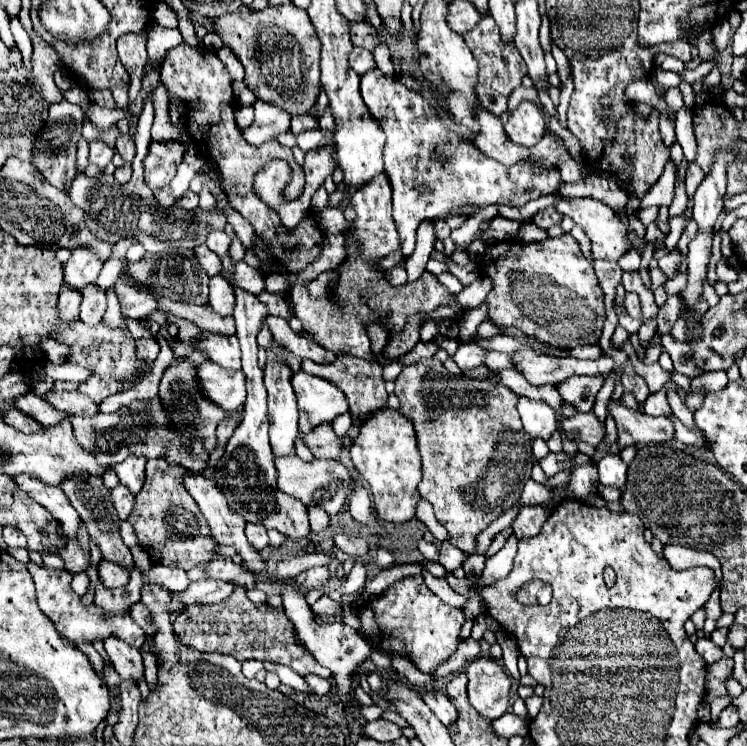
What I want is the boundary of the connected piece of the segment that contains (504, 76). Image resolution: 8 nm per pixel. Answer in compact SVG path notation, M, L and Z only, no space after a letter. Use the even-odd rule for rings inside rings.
M484 16L480 20L480 24L476 24L476 28L472 28L468 34L466 34L466 44L470 48L470 52L474 54L474 58L478 60L478 98L480 98L480 104L500 116L502 112L508 110L508 98L510 94L522 84L522 78L526 76L526 68L524 68L524 60L520 56L520 52L516 52L516 46L506 46L502 40L500 40L500 32L496 28L496 22L492 20L492 16Z

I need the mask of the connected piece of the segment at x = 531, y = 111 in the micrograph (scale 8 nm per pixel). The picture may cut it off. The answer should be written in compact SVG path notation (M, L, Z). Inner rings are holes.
M528 100L520 102L520 106L510 114L510 120L504 124L504 134L522 146L536 146L546 134L542 110Z

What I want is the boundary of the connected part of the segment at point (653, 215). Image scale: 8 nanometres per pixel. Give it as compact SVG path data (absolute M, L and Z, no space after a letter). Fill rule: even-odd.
M650 206L647 208L640 209L636 212L637 217L641 220L645 229L647 229L648 225L651 222L654 222L659 214L659 207Z

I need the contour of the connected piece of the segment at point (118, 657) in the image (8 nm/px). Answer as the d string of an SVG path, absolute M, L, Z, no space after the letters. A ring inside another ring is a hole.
M116 638L104 640L104 648L106 648L120 680L130 680L134 684L140 684L140 680L144 680L144 664L142 664L140 650L128 646Z

